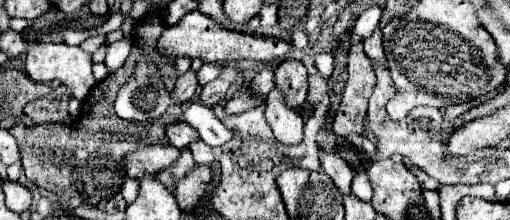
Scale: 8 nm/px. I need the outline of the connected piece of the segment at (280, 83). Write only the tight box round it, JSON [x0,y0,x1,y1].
[275,59,307,109]

